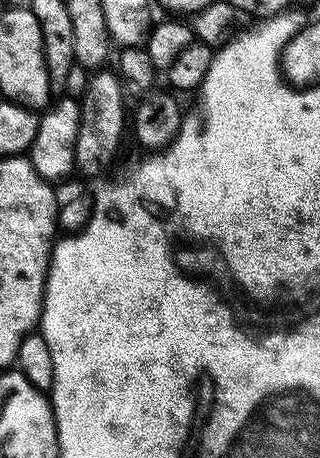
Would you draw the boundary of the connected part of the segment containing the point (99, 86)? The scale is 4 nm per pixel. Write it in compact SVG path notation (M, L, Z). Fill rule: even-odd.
M108 69L96 72L89 81L88 89L81 100L81 113L79 136L76 138L76 172L85 177L97 177L103 174L113 163L121 145L124 131L127 131L127 111L125 115L125 103L123 93L125 89L122 80L116 72L109 72Z

